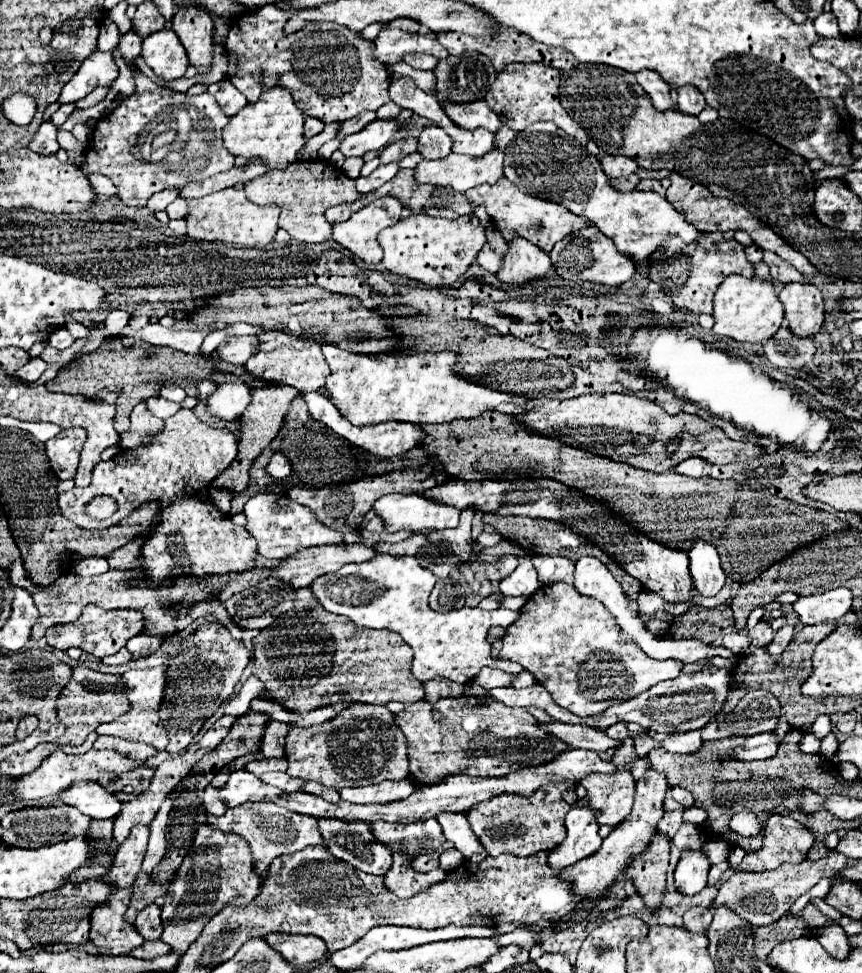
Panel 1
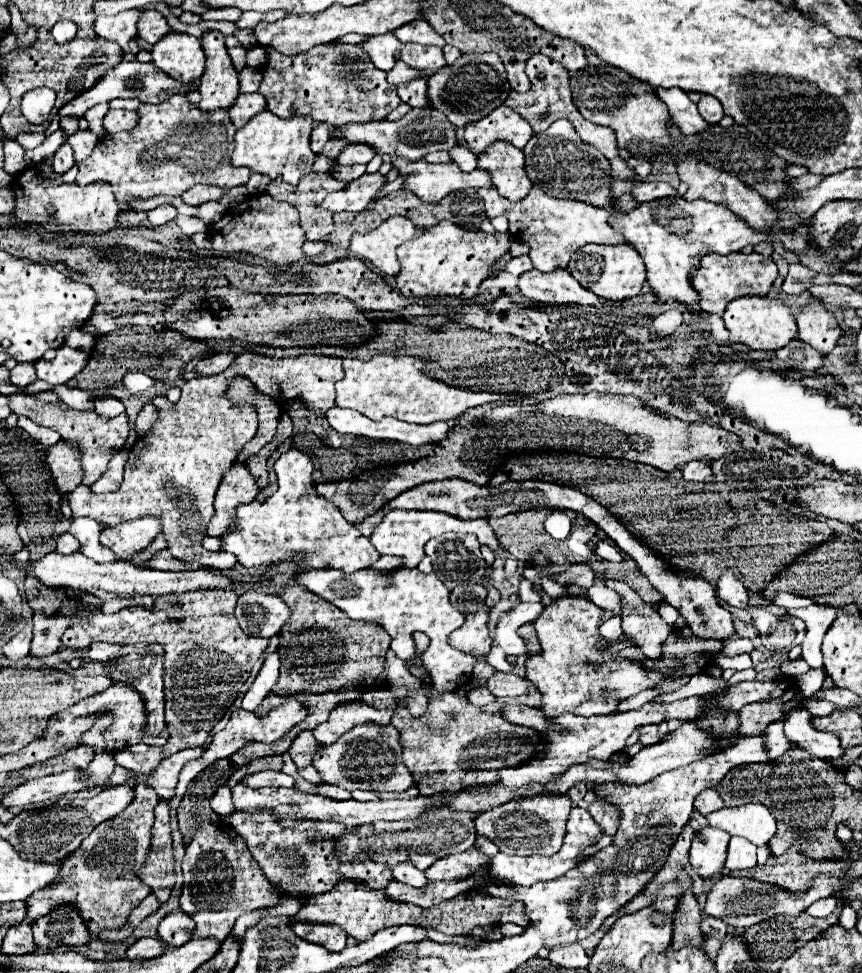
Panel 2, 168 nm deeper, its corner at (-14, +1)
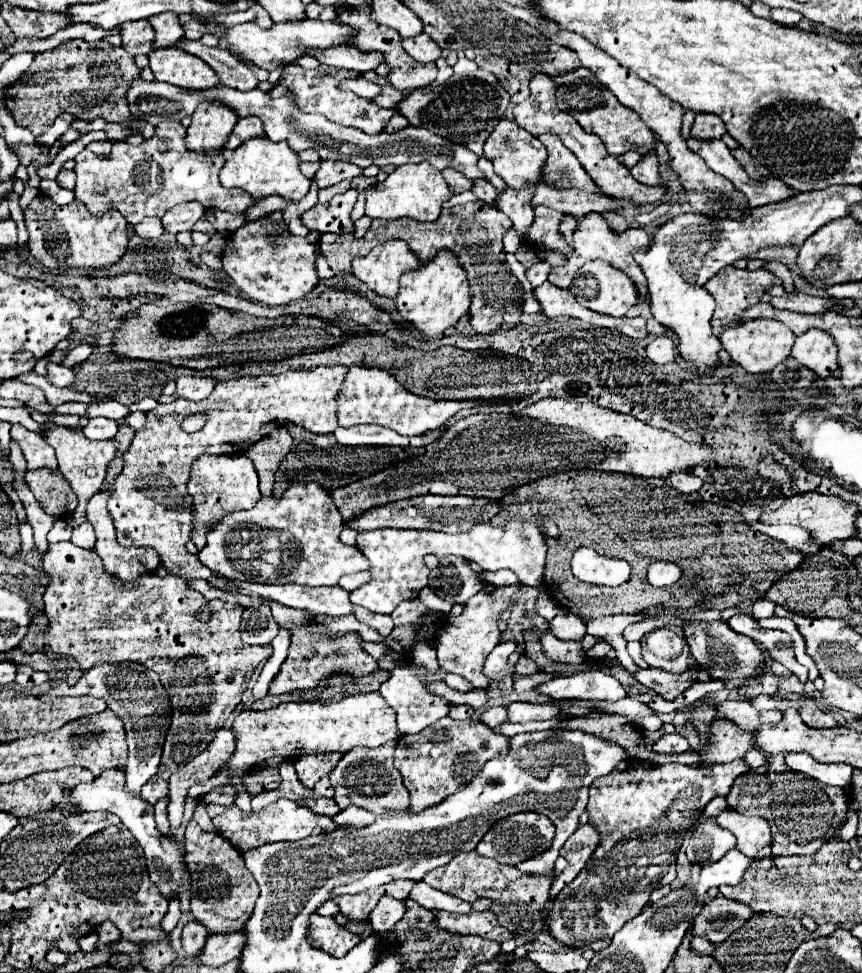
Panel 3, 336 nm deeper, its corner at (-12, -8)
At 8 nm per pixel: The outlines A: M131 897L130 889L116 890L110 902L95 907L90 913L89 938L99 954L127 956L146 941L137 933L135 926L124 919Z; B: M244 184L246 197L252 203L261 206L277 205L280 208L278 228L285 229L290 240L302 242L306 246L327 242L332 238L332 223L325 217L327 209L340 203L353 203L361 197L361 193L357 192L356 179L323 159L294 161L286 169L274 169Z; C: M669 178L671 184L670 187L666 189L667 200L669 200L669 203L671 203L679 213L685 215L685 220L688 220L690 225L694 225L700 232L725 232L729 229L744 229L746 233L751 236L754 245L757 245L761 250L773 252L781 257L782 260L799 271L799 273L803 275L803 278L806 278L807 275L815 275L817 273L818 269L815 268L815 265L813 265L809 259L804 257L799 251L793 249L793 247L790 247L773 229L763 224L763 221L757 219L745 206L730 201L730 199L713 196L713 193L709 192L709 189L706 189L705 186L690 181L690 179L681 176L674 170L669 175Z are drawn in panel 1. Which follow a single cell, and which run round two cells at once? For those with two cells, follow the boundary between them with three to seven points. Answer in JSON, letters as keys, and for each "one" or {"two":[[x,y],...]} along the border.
{"A":"one","B":"one","C":"one"}

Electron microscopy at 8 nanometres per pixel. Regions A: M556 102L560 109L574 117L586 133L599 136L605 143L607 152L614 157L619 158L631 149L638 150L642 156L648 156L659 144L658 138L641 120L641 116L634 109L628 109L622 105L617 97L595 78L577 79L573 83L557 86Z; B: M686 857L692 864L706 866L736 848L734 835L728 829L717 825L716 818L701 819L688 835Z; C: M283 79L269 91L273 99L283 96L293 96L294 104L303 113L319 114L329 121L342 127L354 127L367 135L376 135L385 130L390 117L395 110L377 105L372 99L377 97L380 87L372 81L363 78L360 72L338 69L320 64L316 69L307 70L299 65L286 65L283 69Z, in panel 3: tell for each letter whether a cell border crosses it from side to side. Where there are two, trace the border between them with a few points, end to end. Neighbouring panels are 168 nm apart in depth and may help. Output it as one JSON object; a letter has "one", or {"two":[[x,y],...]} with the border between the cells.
{"A":"one","B":"one","C":{"two":[[362,78],[347,79],[339,86],[344,90],[350,90],[371,100]]}}

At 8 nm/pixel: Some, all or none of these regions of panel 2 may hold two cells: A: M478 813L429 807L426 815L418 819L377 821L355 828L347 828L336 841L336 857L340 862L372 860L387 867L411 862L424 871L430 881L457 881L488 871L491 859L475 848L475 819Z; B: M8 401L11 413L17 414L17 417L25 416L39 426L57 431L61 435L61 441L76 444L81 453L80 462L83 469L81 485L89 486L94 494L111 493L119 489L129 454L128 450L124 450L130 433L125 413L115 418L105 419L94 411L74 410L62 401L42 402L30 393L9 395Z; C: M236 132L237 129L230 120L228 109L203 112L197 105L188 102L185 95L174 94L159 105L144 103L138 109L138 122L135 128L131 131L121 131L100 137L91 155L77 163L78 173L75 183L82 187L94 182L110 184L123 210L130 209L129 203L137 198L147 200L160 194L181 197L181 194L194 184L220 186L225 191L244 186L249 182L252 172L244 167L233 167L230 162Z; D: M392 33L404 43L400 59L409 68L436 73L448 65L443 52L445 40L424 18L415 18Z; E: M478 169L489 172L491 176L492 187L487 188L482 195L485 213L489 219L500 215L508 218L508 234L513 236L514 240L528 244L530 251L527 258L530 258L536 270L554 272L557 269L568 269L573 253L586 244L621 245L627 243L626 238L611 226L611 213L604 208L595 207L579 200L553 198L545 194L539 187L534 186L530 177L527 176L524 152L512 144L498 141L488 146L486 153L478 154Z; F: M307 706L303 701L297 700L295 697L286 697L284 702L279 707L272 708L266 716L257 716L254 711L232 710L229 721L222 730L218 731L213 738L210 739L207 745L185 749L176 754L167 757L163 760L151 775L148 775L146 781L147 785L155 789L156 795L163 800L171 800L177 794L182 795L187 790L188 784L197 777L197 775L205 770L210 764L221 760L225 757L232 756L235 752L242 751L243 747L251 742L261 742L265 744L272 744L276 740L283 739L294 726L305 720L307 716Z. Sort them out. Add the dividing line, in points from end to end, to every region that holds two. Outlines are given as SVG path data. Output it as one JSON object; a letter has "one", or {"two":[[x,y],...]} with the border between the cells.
{"A":{"two":[[472,846],[457,853],[445,855],[423,870]]},"B":{"two":[[123,449],[106,464],[106,468],[89,486]]},"C":"one","D":{"two":[[404,43],[432,44],[438,45],[442,49]]},"E":{"two":[[533,185],[526,195],[516,201],[500,195],[491,187]]},"F":{"two":[[205,746],[199,757],[189,761],[180,770],[175,784],[177,793]]}}

